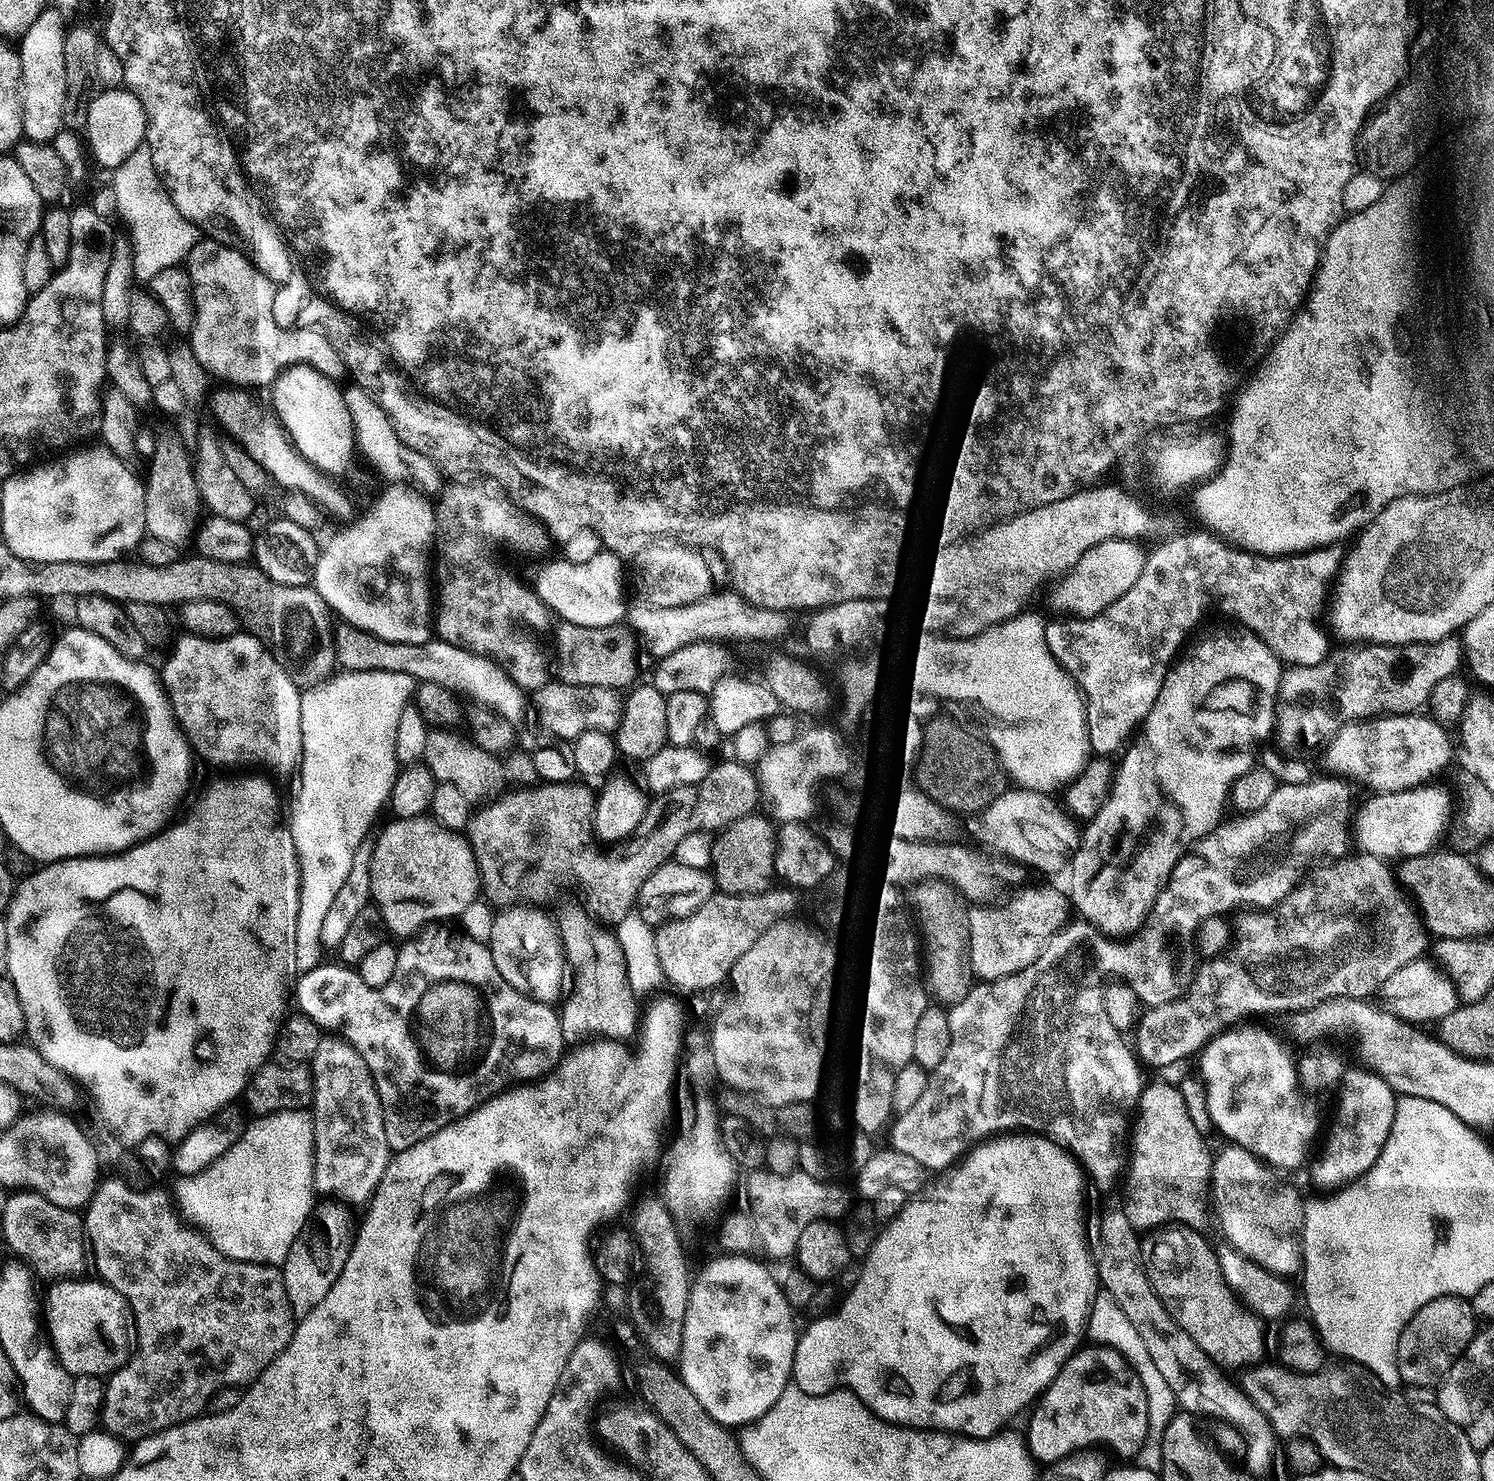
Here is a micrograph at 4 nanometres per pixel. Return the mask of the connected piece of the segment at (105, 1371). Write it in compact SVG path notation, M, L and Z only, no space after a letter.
M60 1278L48 1288L48 1302L42 1308L42 1320L46 1325L46 1336L60 1364L73 1377L94 1375L107 1377L127 1364L134 1351L134 1321L128 1309L128 1299L99 1278Z

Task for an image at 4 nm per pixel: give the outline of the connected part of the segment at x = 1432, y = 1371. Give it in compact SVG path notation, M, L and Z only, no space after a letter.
M1442 1296L1426 1302L1414 1318L1410 1318L1398 1338L1398 1374L1405 1385L1426 1387L1439 1385L1454 1362L1467 1350L1478 1331L1478 1317L1471 1299Z

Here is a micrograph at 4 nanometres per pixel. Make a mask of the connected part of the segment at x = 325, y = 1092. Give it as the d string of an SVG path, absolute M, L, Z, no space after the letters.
M321 1035L310 1067L313 1098L310 1107L314 1126L314 1174L312 1182L324 1198L367 1203L386 1174L393 1150L386 1138L386 1126L374 1078L362 1062L362 1054L339 1035Z

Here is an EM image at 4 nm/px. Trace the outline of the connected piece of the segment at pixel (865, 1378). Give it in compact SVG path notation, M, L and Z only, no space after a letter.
M1000 1134L975 1145L944 1176L929 1183L919 1194L913 1195L903 1209L877 1231L876 1240L868 1255L863 1257L860 1273L844 1301L835 1310L829 1311L819 1322L820 1328L812 1324L801 1331L796 1344L796 1365L792 1368L791 1383L798 1390L811 1396L821 1396L846 1388L853 1392L878 1418L891 1424L902 1424L905 1428L923 1428L938 1432L951 1432L972 1436L981 1440L995 1436L997 1426L1004 1426L1011 1416L1016 1416L1024 1407L1029 1407L1024 1396L1016 1392L1036 1392L1042 1388L1041 1377L1026 1374L1026 1365L1041 1348L1057 1335L1056 1324L1074 1323L1083 1325L1087 1321L1092 1300L1098 1291L1098 1277L1090 1236L1084 1233L1084 1180L1086 1172L1079 1160L1049 1136L1039 1134Z

